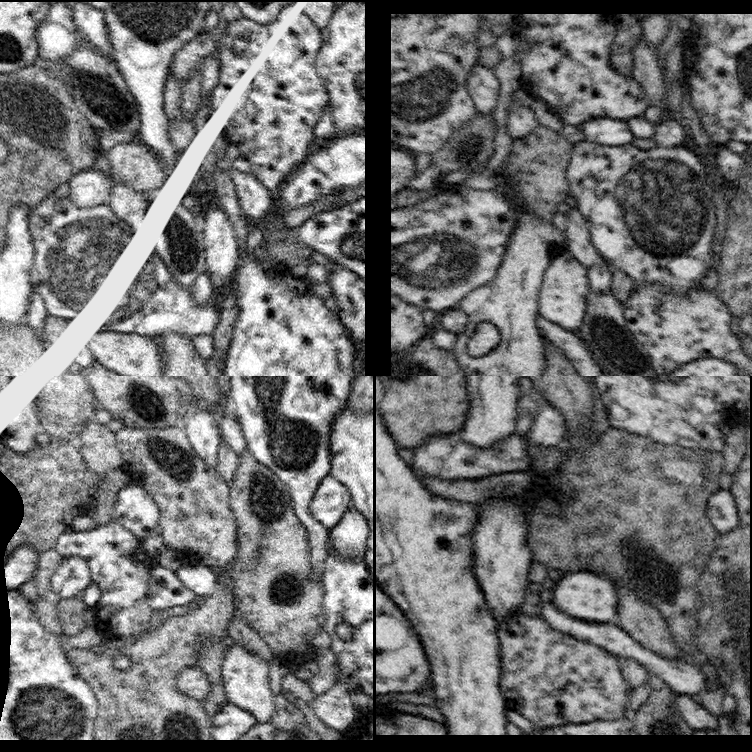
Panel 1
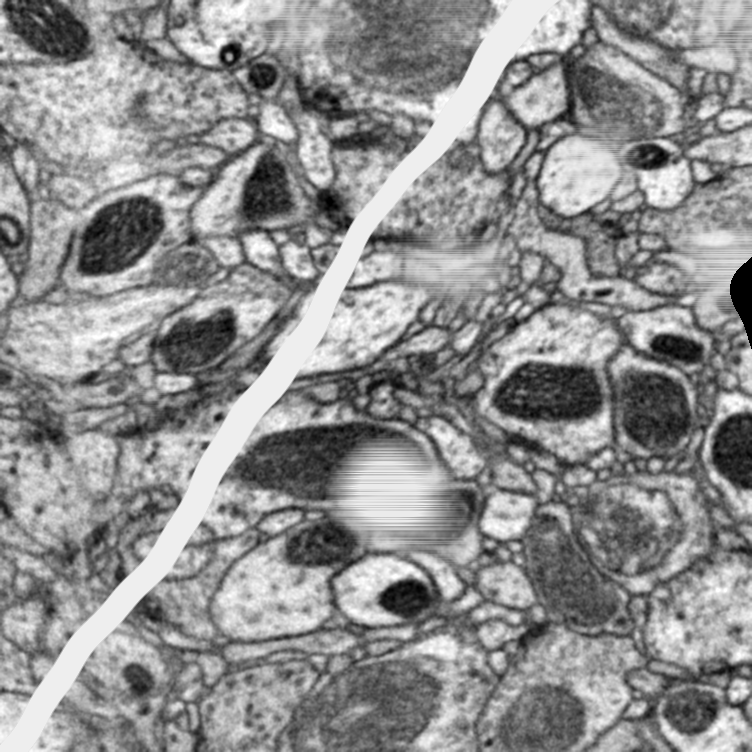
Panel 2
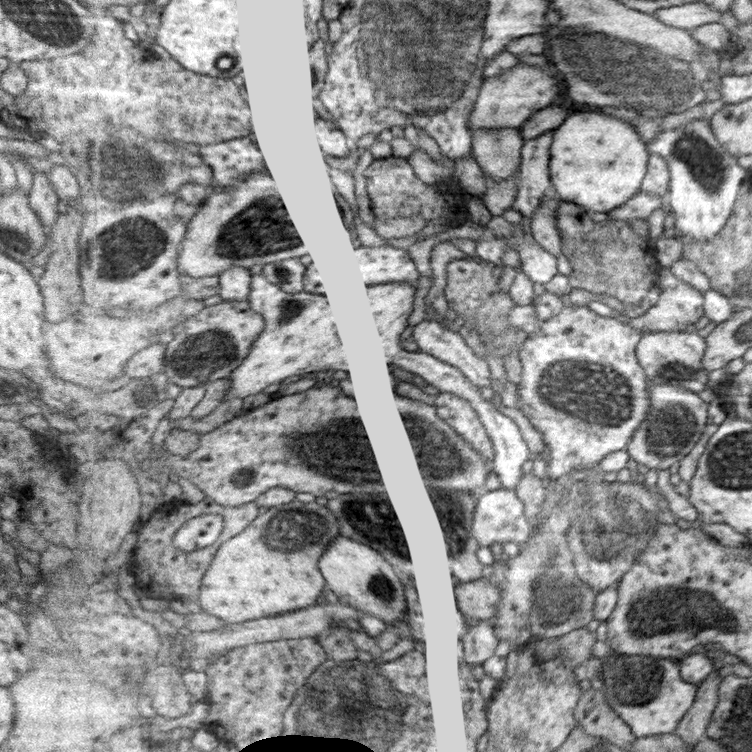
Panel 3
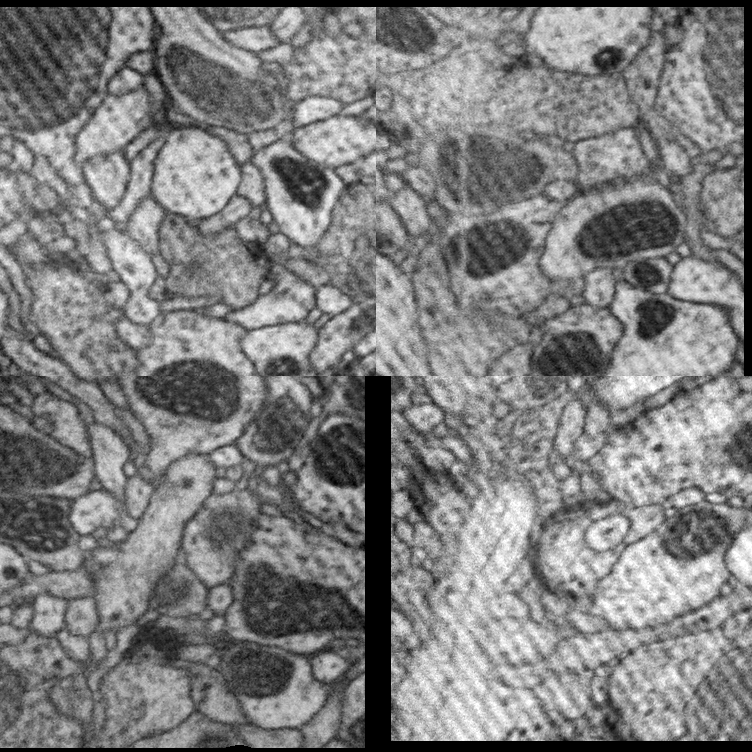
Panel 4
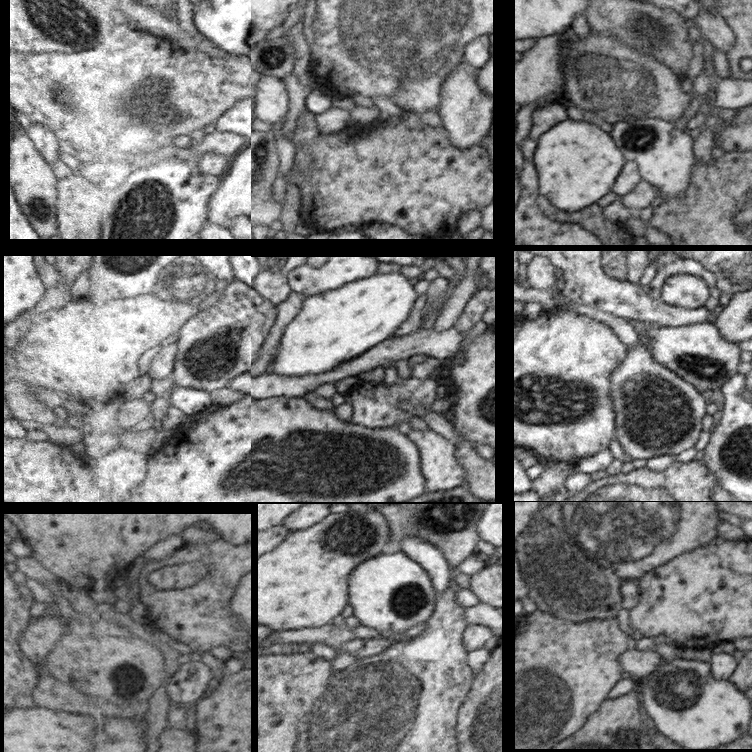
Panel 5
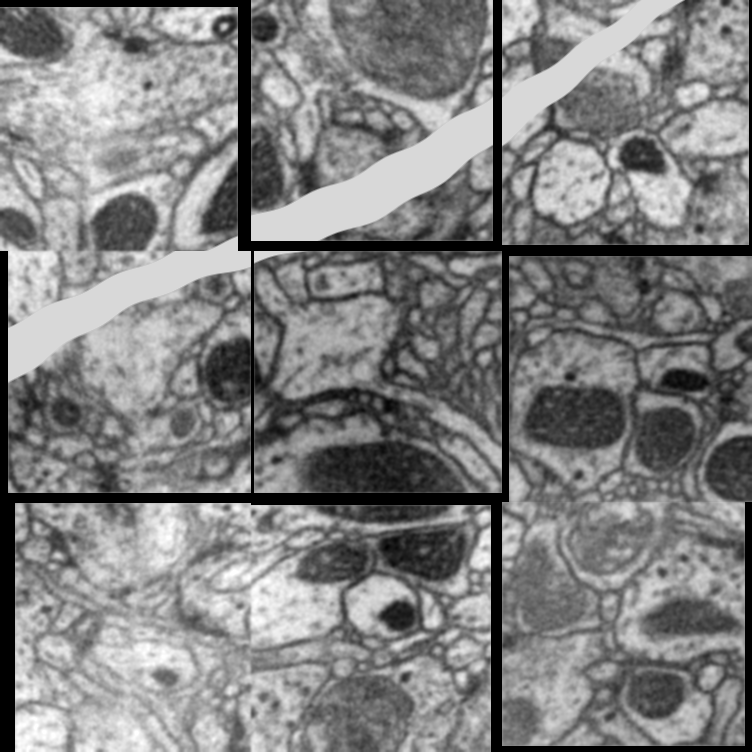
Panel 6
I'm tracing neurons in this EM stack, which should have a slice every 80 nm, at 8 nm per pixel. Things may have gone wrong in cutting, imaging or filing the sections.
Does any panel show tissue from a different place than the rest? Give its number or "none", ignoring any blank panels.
1

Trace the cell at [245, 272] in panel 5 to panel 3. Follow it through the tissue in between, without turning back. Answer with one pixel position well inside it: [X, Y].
[312, 336]

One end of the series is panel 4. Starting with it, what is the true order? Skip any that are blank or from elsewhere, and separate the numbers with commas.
4, 3, 6, 2, 5

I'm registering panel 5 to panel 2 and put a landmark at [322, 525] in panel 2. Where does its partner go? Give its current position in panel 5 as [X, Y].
[343, 519]

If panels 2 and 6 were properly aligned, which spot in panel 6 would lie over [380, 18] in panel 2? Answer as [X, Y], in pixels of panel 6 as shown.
[386, 2]

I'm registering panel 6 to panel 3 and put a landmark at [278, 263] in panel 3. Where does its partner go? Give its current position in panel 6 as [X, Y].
[284, 263]

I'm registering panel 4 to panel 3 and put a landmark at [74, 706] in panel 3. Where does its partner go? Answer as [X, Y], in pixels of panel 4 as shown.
[470, 708]

